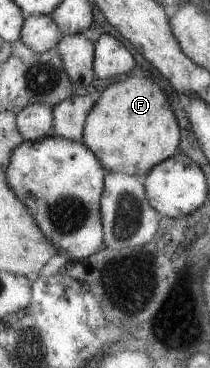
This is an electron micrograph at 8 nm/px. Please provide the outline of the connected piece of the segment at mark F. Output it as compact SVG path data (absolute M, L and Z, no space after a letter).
M133 76L114 82L102 92L88 114L83 142L100 158L107 171L145 178L155 165L179 152L181 137L177 116L160 84Z

